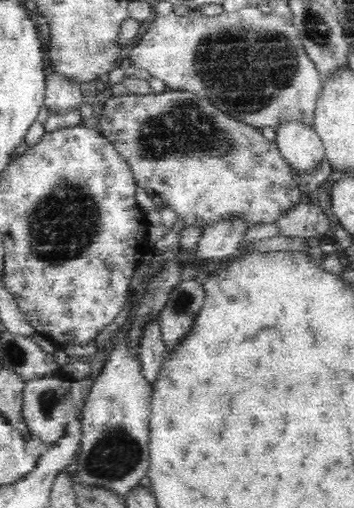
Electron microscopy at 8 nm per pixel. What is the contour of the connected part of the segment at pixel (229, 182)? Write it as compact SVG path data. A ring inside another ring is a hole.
M168 88L157 94L112 94L104 105L99 124L103 134L131 164L138 187L152 189L162 200L162 206L175 209L179 216L185 217L186 224L199 222L204 227L213 219L231 213L242 213L250 225L275 222L281 211L299 202L303 194L276 143L267 141L254 126L217 109L205 96Z

